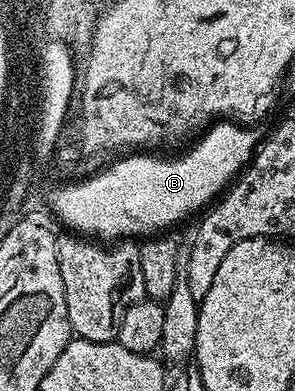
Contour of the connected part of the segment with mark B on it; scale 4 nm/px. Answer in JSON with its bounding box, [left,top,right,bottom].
[49,123,263,242]

